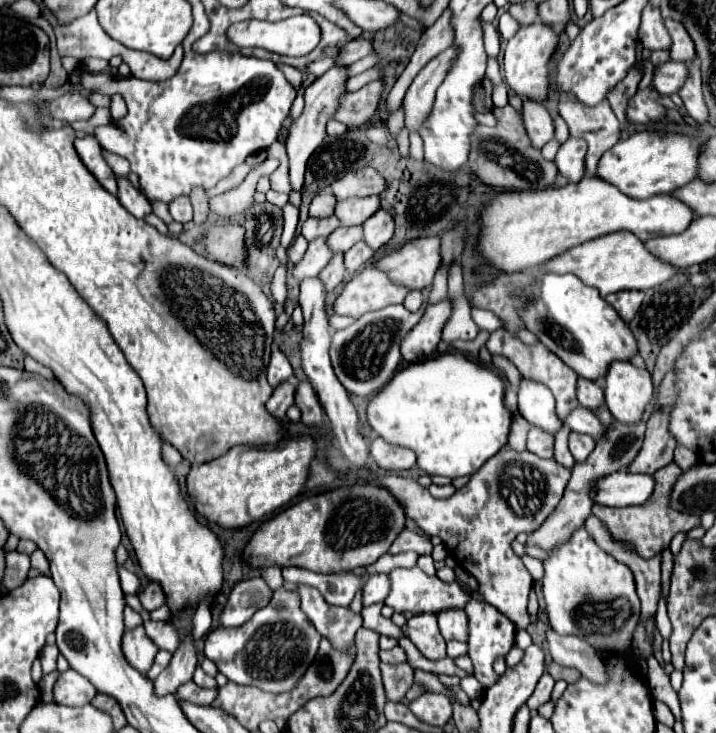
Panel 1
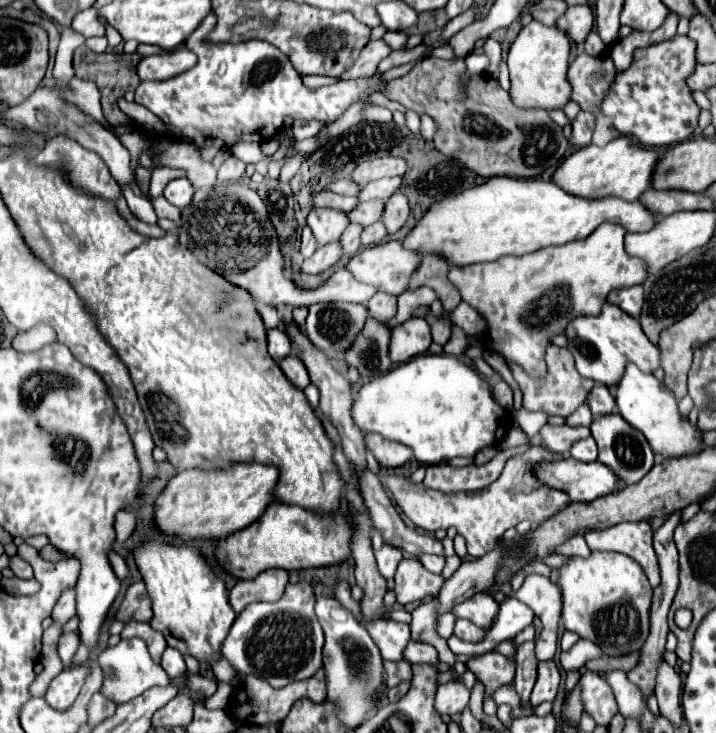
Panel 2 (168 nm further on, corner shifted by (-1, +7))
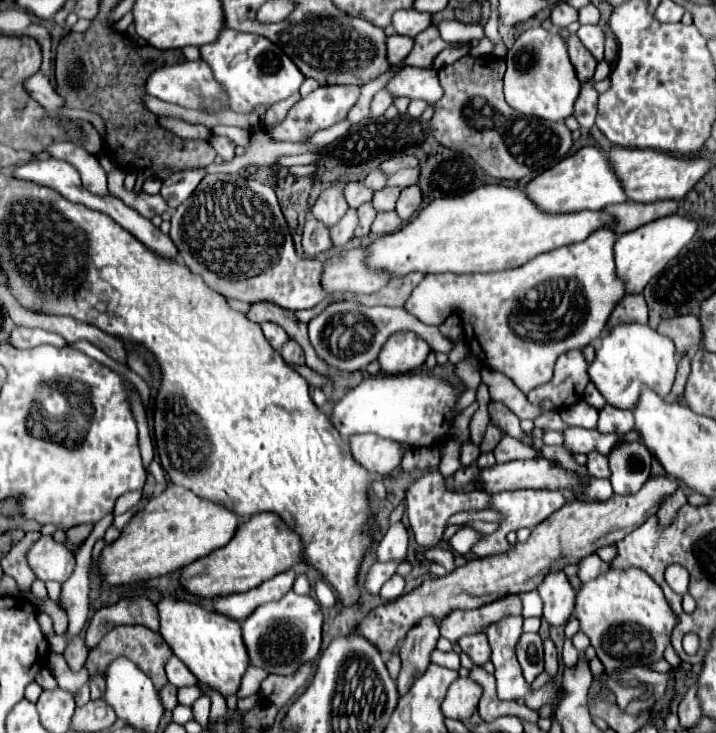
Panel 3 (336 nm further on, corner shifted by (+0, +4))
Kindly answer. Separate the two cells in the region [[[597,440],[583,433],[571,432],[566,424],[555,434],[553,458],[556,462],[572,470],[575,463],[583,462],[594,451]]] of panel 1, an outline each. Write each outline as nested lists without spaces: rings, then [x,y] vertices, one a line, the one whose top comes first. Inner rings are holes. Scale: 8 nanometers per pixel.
[[[566,424],[558,430],[555,434],[555,445],[553,458],[556,462],[568,469],[572,470],[572,466],[575,465],[574,456],[570,453],[569,448],[569,435],[571,429]]]
[[[571,432],[569,435],[570,453],[574,456],[574,462],[583,462],[594,451],[597,440],[583,433]]]

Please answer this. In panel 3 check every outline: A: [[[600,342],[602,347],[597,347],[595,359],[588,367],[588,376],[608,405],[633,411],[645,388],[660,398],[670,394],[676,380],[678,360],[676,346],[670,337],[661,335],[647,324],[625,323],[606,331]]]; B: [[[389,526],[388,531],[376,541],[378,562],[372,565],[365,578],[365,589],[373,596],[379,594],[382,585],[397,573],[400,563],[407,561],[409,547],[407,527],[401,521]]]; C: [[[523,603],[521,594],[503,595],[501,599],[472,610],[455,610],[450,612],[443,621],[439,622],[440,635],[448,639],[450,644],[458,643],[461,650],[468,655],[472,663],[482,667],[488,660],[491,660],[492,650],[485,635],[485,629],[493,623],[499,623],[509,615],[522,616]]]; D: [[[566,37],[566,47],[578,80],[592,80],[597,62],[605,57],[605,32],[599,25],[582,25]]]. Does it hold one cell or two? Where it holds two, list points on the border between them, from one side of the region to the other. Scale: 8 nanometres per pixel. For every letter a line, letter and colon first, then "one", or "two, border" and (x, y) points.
A: one
B: two, border (405, 558), (391, 560), (378, 561)
C: two, border (484, 632), (462, 636), (457, 642)
D: two, border (574, 34), (585, 48), (596, 62)

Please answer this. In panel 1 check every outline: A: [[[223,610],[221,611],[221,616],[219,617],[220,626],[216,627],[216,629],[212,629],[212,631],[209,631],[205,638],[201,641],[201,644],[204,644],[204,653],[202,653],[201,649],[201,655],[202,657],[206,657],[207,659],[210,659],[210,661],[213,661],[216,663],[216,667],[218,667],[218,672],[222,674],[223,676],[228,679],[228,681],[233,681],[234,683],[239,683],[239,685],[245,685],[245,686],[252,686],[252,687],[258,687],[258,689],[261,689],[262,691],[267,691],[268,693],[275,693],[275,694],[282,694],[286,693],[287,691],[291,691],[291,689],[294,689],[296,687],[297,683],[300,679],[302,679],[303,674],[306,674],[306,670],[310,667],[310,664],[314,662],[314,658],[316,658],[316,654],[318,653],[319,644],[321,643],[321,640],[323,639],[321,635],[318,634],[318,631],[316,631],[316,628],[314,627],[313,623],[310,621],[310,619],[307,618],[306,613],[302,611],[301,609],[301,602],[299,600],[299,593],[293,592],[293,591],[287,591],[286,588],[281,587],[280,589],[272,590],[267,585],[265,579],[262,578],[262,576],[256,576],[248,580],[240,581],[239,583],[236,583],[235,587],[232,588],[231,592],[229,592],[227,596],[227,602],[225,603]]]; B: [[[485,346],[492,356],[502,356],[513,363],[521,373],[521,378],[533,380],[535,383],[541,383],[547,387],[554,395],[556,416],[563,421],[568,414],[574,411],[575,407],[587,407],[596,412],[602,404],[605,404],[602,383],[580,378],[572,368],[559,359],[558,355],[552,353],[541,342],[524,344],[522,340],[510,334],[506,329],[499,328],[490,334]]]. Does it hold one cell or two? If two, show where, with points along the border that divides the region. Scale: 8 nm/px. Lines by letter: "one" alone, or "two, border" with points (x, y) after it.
A: two, border (274, 591), (270, 600), (239, 626), (220, 626)
B: two, border (581, 378), (576, 383), (576, 397), (579, 405)

